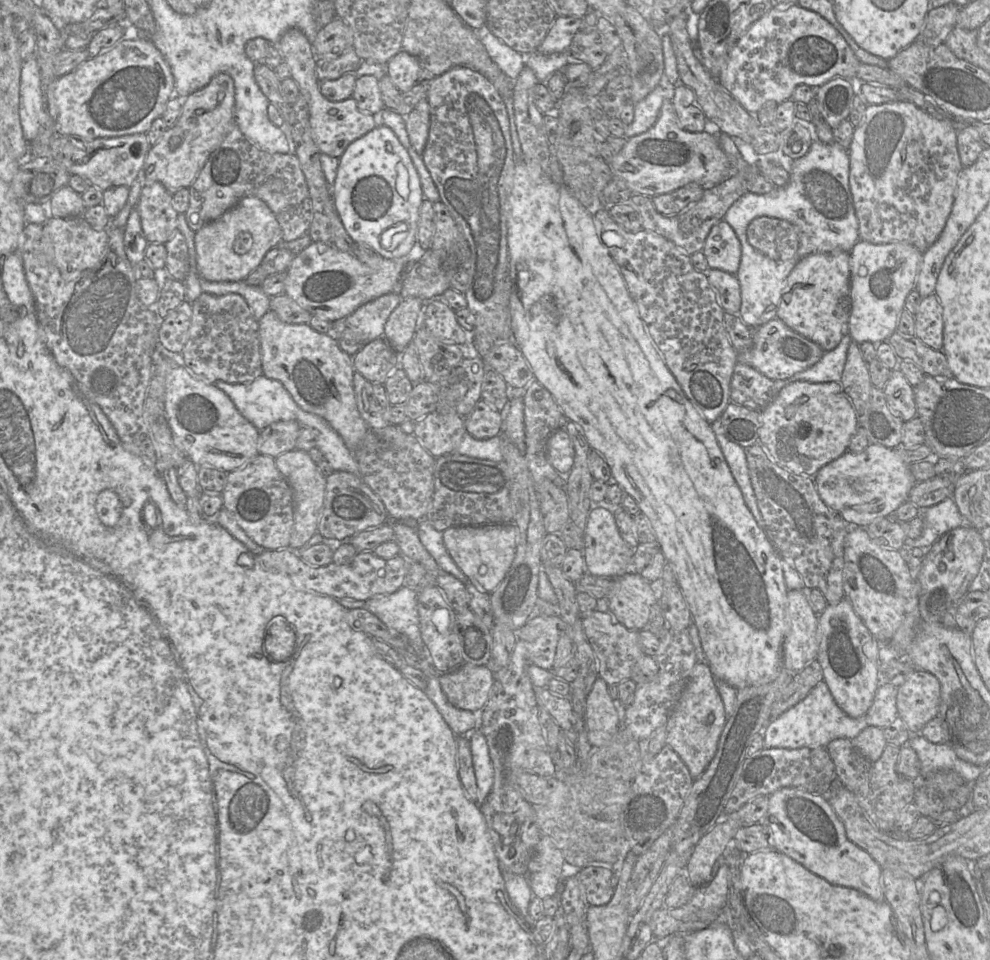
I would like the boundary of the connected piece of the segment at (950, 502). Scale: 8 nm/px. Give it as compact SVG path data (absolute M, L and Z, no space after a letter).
M952 497L932 507L921 509L920 516L923 521L921 535L916 539L907 538L902 550L931 547L945 533L965 524Z

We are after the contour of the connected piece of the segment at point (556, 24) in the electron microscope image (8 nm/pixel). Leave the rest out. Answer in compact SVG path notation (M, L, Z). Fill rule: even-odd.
M557 16L536 51L546 55L568 52L572 39L579 31L582 21L582 18Z

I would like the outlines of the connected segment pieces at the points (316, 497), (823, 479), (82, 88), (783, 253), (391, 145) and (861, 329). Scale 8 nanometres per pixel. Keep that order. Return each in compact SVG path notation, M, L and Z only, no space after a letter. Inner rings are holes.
M294 449L275 458L276 467L285 477L294 495L294 525L290 537L290 549L297 551L317 533L318 522L322 514L326 478L320 473L317 464L311 459L307 451Z
M869 444L861 452L847 450L840 457L820 468L813 480L823 502L832 511L838 513L849 526L867 527L876 519L892 517L895 510L907 501L909 491L916 483L910 465L904 462L899 454L899 448Z
M138 37L134 39L122 39L112 48L101 52L95 57L88 58L72 72L55 79L45 90L45 105L46 110L54 120L56 135L74 136L75 138L94 140L97 138L110 138L147 133L151 128L152 122L156 118L162 116L168 100L173 95L175 95L175 80L170 66L151 40L144 37Z
M761 216L747 228L748 242L760 253L774 261L788 261L797 255L799 234L787 220Z
M381 124L353 141L339 160L332 197L349 236L386 259L407 256L418 244L420 206L424 200L420 177L407 149L389 127ZM391 228L405 228L406 236L394 249L386 249L380 243L381 234Z
M858 240L855 243L850 251L851 314L848 324L848 333L854 342L860 345L868 341L877 345L888 341L889 337L897 331L898 318L901 311L905 309L906 297L915 288L922 257L921 251L906 242L873 244Z

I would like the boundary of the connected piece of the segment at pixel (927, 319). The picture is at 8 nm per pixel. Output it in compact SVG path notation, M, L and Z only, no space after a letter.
M937 295L922 299L915 317L915 336L930 348L943 349L944 320L943 307Z

